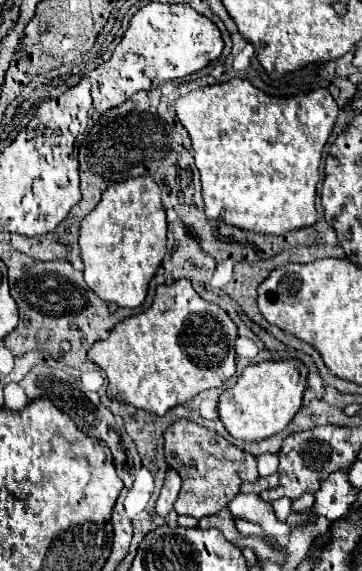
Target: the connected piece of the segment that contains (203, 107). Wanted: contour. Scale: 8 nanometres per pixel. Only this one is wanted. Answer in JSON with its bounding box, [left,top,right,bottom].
[176,79,338,235]

